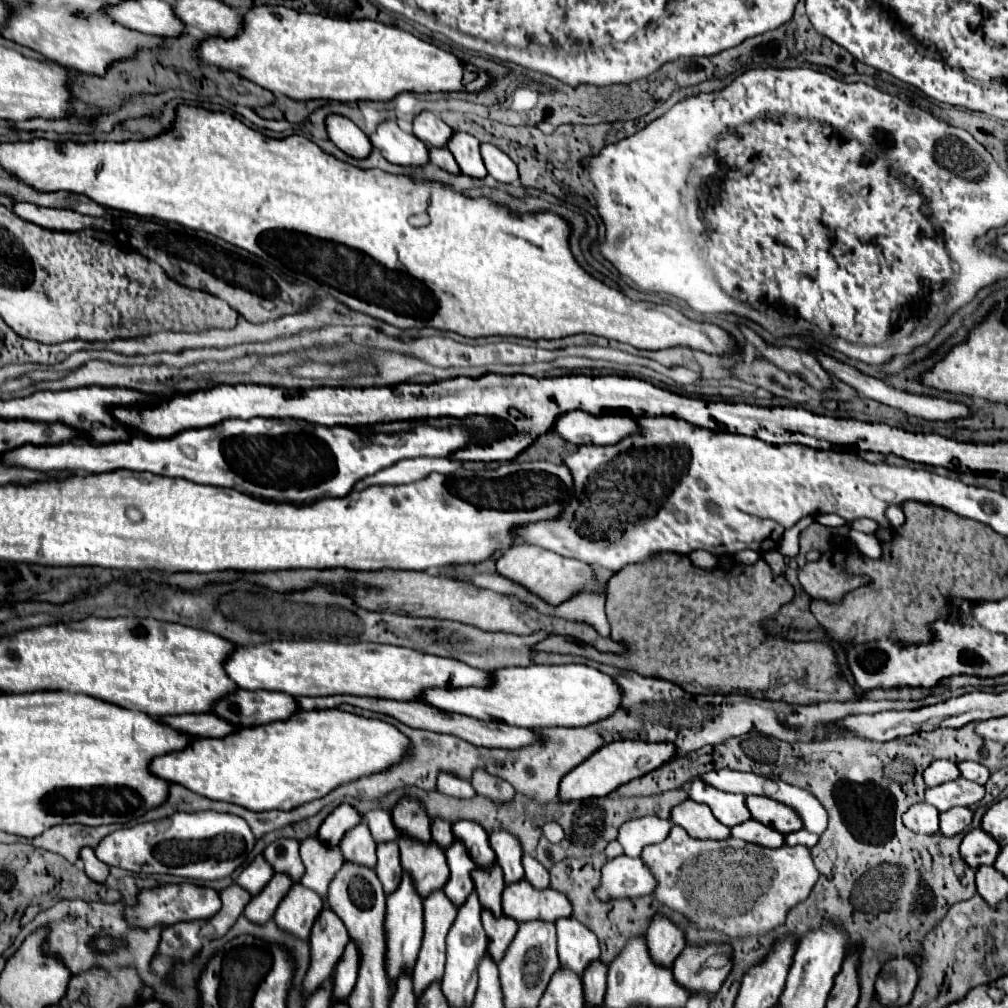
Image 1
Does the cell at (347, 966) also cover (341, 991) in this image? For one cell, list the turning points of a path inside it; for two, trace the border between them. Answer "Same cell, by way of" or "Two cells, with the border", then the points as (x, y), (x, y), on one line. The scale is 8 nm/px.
Same cell, by way of (343, 979)

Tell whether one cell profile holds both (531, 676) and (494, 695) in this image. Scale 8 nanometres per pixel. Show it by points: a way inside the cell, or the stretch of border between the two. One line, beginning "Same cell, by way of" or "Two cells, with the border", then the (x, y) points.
Same cell, by way of (511, 683)

